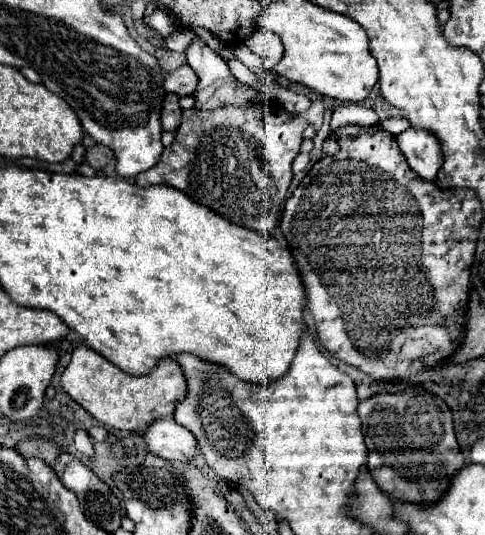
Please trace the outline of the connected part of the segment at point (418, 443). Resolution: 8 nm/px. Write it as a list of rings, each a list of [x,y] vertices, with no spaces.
[[[407,385],[407,389],[399,393],[371,395],[359,401],[357,415],[363,421],[369,471],[379,489],[395,499],[415,503],[437,501],[447,489],[451,475],[465,465],[449,405],[423,385]]]

